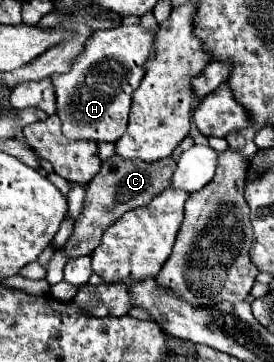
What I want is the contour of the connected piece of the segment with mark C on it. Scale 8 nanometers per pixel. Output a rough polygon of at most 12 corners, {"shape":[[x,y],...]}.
{"shape":[[113,155],[87,183],[63,251],[91,255],[103,231],[165,191],[161,161]]}

